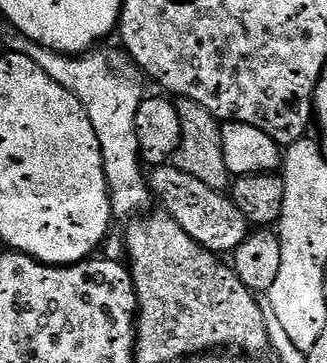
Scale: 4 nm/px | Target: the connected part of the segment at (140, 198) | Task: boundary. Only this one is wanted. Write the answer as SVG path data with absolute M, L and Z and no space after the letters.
M29 41L21 45L21 54L35 59L40 69L44 69L48 77L52 77L52 81L68 89L68 93L72 93L80 101L80 105L84 105L92 121L92 129L96 129L96 141L100 141L113 218L133 220L143 210L141 207L152 199L136 137L136 109L140 109L144 98L143 80L136 74L135 68L128 65L127 56L122 53L118 56L105 55L102 49L98 49L93 53L73 56L49 51L48 48Z

